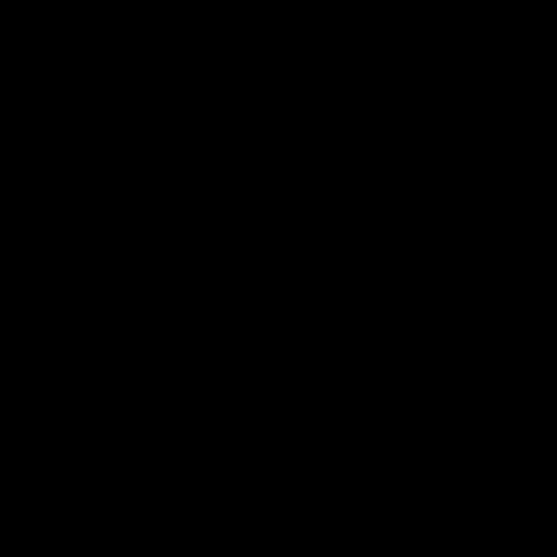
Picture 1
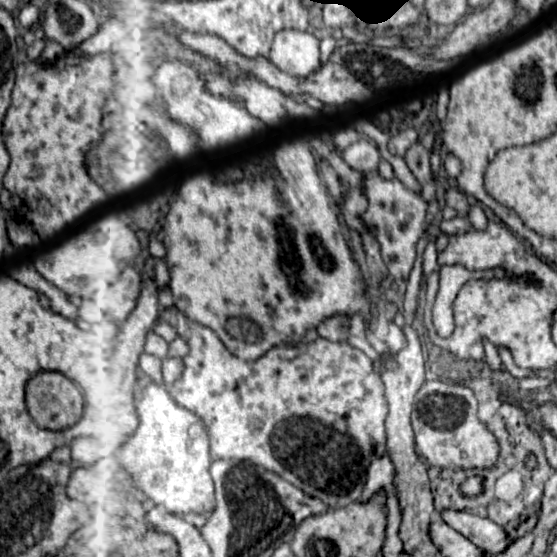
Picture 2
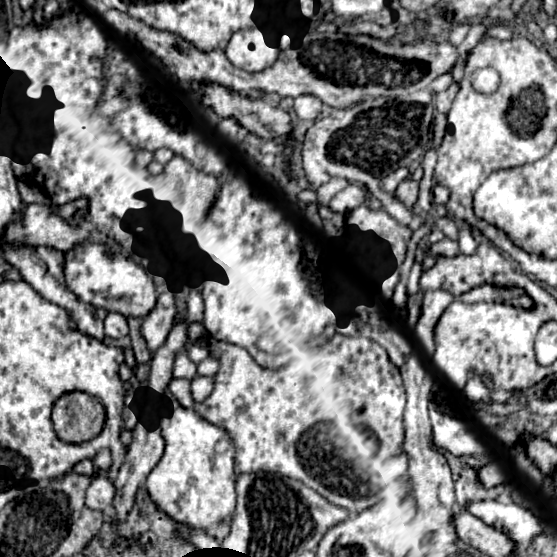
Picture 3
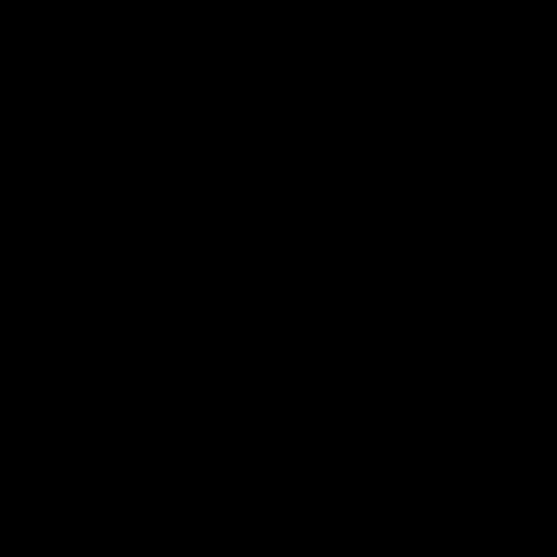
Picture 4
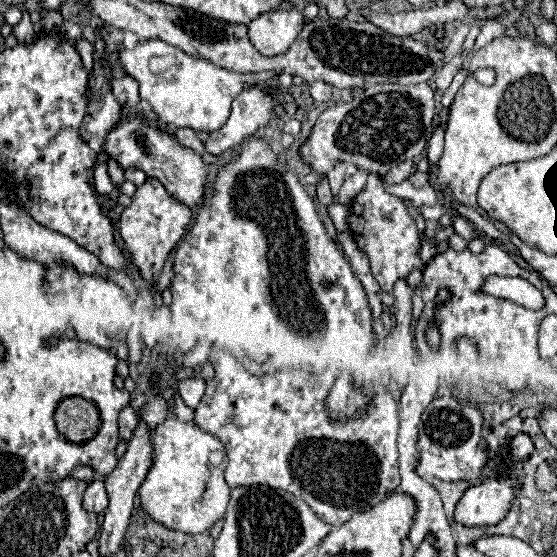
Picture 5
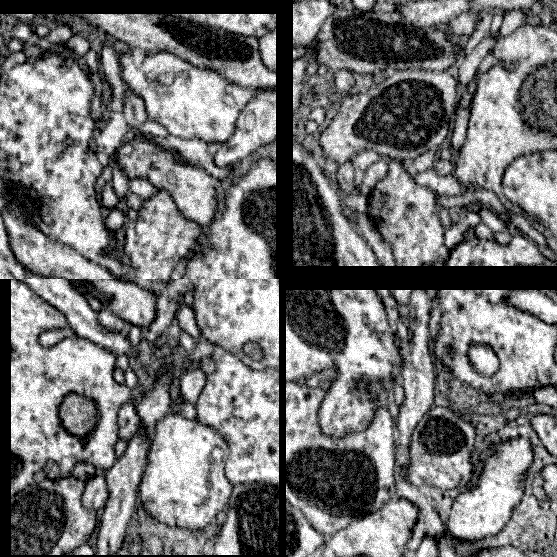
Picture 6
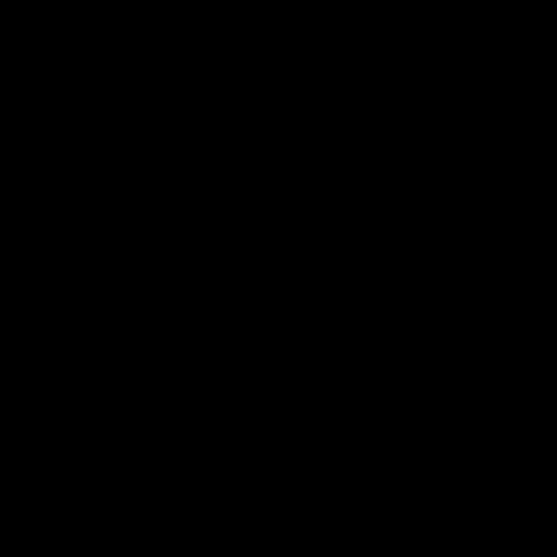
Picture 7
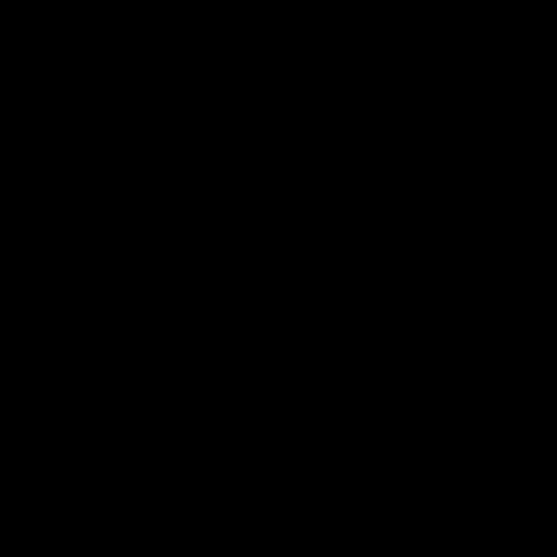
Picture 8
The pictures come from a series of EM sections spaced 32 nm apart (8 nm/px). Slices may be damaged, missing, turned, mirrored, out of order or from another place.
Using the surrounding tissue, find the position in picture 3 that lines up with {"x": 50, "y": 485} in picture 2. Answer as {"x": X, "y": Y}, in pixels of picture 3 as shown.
{"x": 70, "y": 495}

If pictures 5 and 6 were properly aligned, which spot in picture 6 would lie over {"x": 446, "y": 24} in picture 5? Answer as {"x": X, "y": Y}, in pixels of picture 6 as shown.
{"x": 470, "y": 13}

